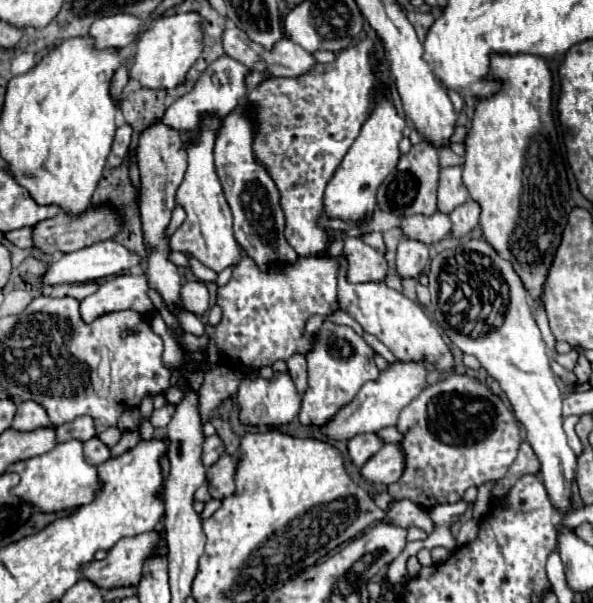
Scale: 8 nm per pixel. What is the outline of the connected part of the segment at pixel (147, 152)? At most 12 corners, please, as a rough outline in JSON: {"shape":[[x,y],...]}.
{"shape":[[156,121],[138,137],[148,283],[174,311],[178,267],[164,229],[186,173],[182,133]]}

